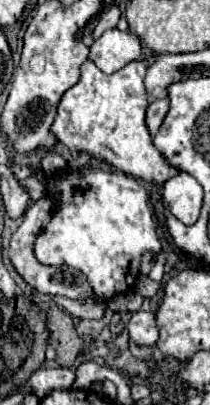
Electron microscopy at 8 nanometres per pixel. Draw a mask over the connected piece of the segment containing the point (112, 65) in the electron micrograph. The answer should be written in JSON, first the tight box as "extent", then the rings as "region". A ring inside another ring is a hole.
{"extent":[90,29,140,73],"region":[[[108,29],[90,47],[90,59],[104,73],[114,73],[140,57],[140,39],[130,31]]]}

